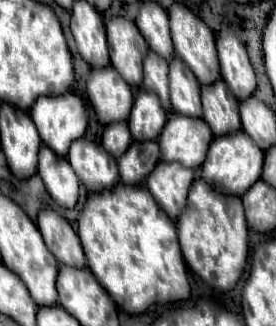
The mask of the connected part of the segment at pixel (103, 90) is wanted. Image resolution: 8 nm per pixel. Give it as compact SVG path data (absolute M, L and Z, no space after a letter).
M108 64L102 70L92 68L86 82L86 94L102 124L128 120L134 92L114 66Z

